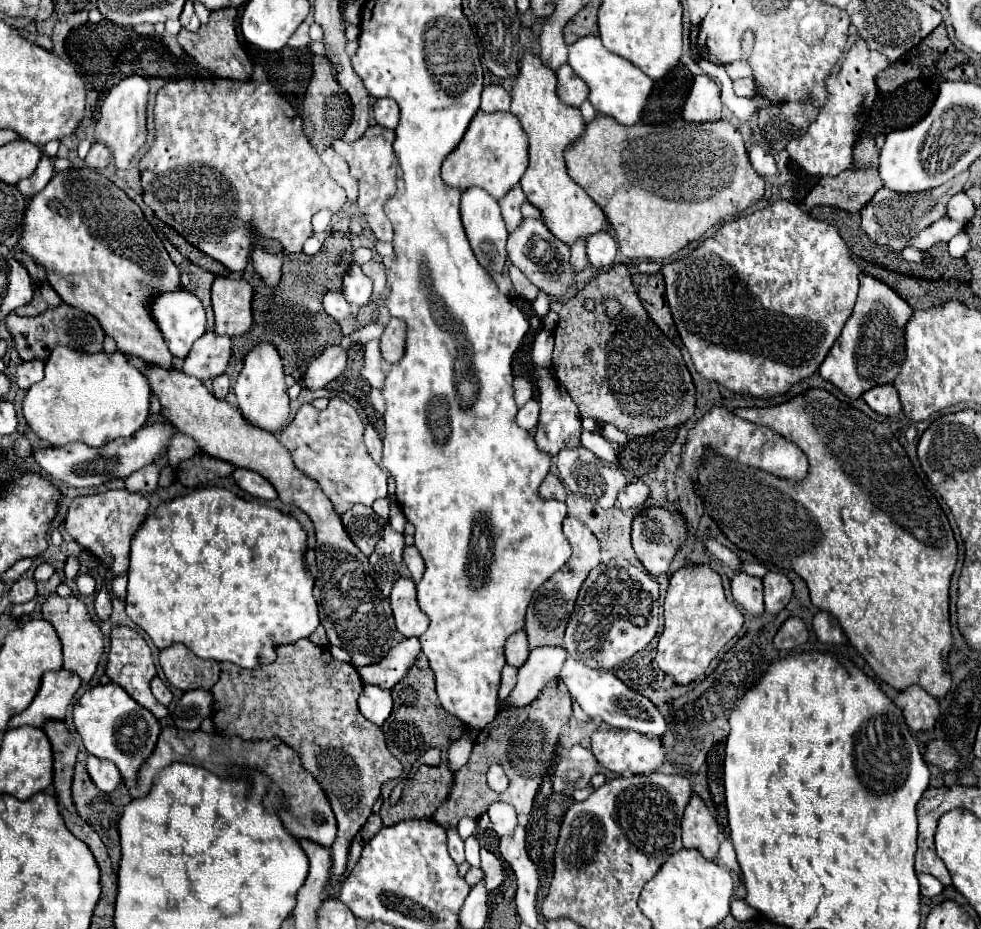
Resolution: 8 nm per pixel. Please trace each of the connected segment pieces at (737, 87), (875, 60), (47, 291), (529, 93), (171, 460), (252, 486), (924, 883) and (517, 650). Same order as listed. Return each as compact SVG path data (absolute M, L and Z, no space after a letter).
M738 78L738 80L734 80L734 92L736 92L736 96L752 98L756 94L756 82L752 78Z
M860 38L850 52L846 54L840 72L826 78L826 102L818 118L810 124L804 136L798 136L788 142L786 152L792 160L796 160L808 174L812 176L838 176L844 170L850 170L854 166L854 144L864 128L864 122L868 118L868 110L874 104L874 98L878 94L876 76L888 66L888 60L884 54L870 50L866 46L866 40Z
M42 284L34 290L34 298L30 304L16 310L18 316L38 316L48 308L56 308L62 304L62 298L56 294L56 290L50 284Z
M526 52L522 56L520 72L512 84L512 114L520 120L528 136L530 166L520 182L526 198L534 202L546 214L546 226L554 236L570 246L578 238L588 238L594 232L600 232L608 226L604 212L598 204L578 186L566 172L564 150L572 144L584 130L584 120L578 108L564 104L556 94L556 72L548 68L538 54Z
M176 432L176 434L170 438L166 458L168 458L168 464L170 464L170 466L178 466L182 460L194 456L196 452L200 452L198 444L196 444L192 438Z
M236 468L232 476L234 476L236 484L244 492L248 492L250 496L256 496L256 498L262 498L262 500L276 500L278 498L274 486L270 482L266 482L266 478L262 478L258 472Z
M918 874L918 880L920 880L920 894L926 896L926 898L934 898L942 892L942 884L938 880L934 880L932 876L928 874Z
M518 630L518 632L508 636L506 646L504 646L504 654L506 654L506 662L510 666L520 668L526 662L528 654L530 654L530 648L528 648L528 640L526 640L524 630Z

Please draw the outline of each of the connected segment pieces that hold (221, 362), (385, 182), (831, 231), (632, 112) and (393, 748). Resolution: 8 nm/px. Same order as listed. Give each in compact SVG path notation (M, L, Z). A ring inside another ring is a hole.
M206 332L192 346L190 354L184 360L182 370L188 376L194 376L194 378L198 378L202 382L212 380L212 378L226 372L230 356L232 356L230 346L232 344L230 344L228 336L218 336L214 332Z
M370 126L366 130L366 134L356 140L356 142L344 142L344 140L336 140L332 144L332 148L348 162L350 166L350 176L358 180L360 186L360 196L358 196L358 208L364 214L368 226L372 228L374 236L378 240L390 242L392 240L392 226L386 218L386 214L382 212L382 204L394 194L396 190L396 172L398 168L398 161L394 150L392 150L392 142L394 142L394 132L386 130L382 126Z
M778 200L774 204L768 204L764 210L754 210L752 214L744 214L732 222L722 224L710 238L706 238L702 244L698 244L698 248L692 254L688 254L686 258L678 258L668 264L662 264L662 276L666 282L666 298L668 298L668 304L672 310L672 318L676 322L678 336L680 336L682 344L686 346L686 350L690 352L698 374L706 380L714 380L714 382L726 386L732 392L750 394L756 398L782 396L792 386L796 386L800 380L810 378L820 368L820 364L824 362L826 354L830 352L832 344L840 336L846 320L850 318L850 314L854 310L858 286L860 286L860 282L858 282L860 274L862 274L862 270L852 260L850 250L844 244L844 240L840 238L838 230L826 222L814 220L799 205L788 200Z
M598 36L580 38L572 46L568 46L568 62L576 70L576 74L580 78L584 78L586 84L590 86L588 100L592 102L592 106L598 112L612 116L622 126L634 126L636 122L640 122L644 106L646 106L648 96L654 86L654 80L648 78L638 66L634 66L630 60L626 60L618 54L608 52L602 46Z
M426 656L418 658L418 664L410 668L410 674L398 682L398 686L392 688L392 698L394 698L394 710L390 718L384 722L382 730L386 734L386 744L390 752L410 768L418 756L426 752L426 748L442 748L446 752L448 742L460 738L468 728L462 724L456 716L448 714L436 696L436 686L434 686L434 674L428 666Z

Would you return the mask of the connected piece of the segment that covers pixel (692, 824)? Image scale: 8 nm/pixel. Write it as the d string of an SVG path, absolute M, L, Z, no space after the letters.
M692 796L682 820L682 842L684 848L696 848L706 858L716 860L720 846L720 828L716 818L706 808L700 796Z

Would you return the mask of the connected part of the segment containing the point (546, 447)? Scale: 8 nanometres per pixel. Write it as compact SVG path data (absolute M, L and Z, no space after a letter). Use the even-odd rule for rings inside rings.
M536 368L534 372L536 384L540 390L538 402L540 402L540 422L534 432L534 440L538 450L556 456L562 448L580 448L580 434L582 434L582 418L576 402L568 394L566 386L552 374L550 368Z

